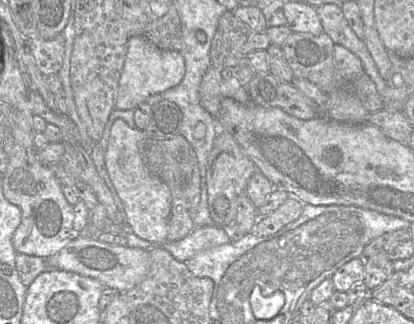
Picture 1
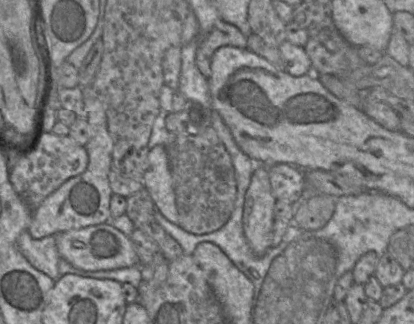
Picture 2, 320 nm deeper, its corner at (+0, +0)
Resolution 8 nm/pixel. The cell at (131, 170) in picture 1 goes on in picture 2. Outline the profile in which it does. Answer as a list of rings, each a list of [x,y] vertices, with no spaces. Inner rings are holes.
[[[163,145],[148,153],[149,168],[143,176],[144,189],[150,194],[156,208],[170,222],[179,224],[179,213],[170,170],[169,158]]]

